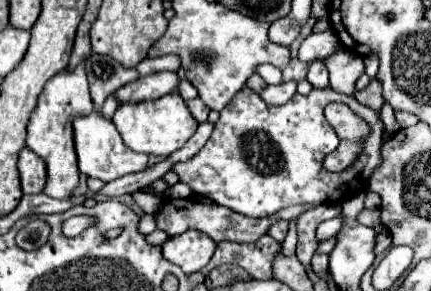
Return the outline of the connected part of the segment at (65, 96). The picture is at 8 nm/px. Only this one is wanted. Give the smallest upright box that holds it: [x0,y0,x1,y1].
[26,62,94,198]

